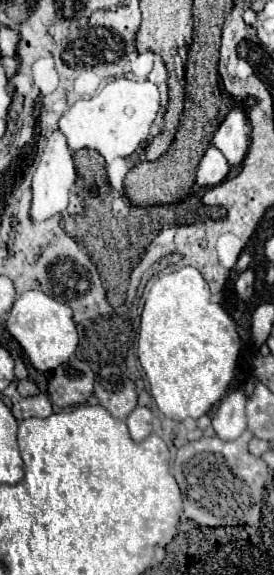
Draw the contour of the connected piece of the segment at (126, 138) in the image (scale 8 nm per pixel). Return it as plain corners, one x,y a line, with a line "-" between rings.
115,79
99,95
95,95
91,99
77,101
77,105
73,105
63,115
63,119
59,119
59,129
67,137
67,145
73,151
77,151
77,149
99,151
105,161
110,161
105,162
106,171
107,165
111,165
113,161
119,161
119,159
127,159
130,170
132,165
129,155
133,151
138,155
138,163
147,161
145,149
151,143
151,139
155,137
151,134
151,123
153,124
153,119
157,115
157,109
159,109
159,89
157,89
157,85
153,85
151,81

